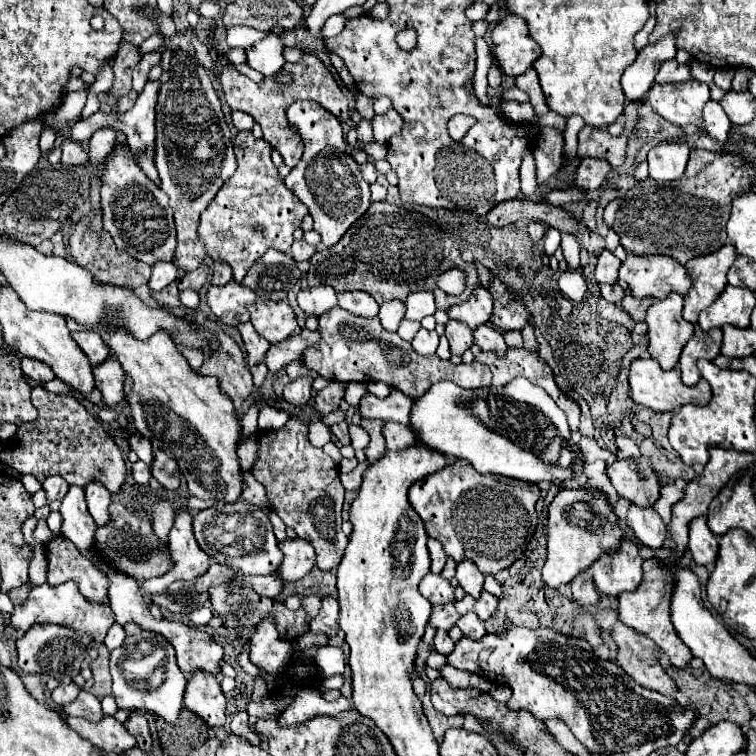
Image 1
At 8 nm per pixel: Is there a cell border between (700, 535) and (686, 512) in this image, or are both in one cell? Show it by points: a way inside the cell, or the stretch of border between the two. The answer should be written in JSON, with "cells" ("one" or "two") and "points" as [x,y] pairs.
{"cells":"two","points":[[687,552],[688,532],[691,521],[693,521],[693,519],[696,518],[706,517]]}

